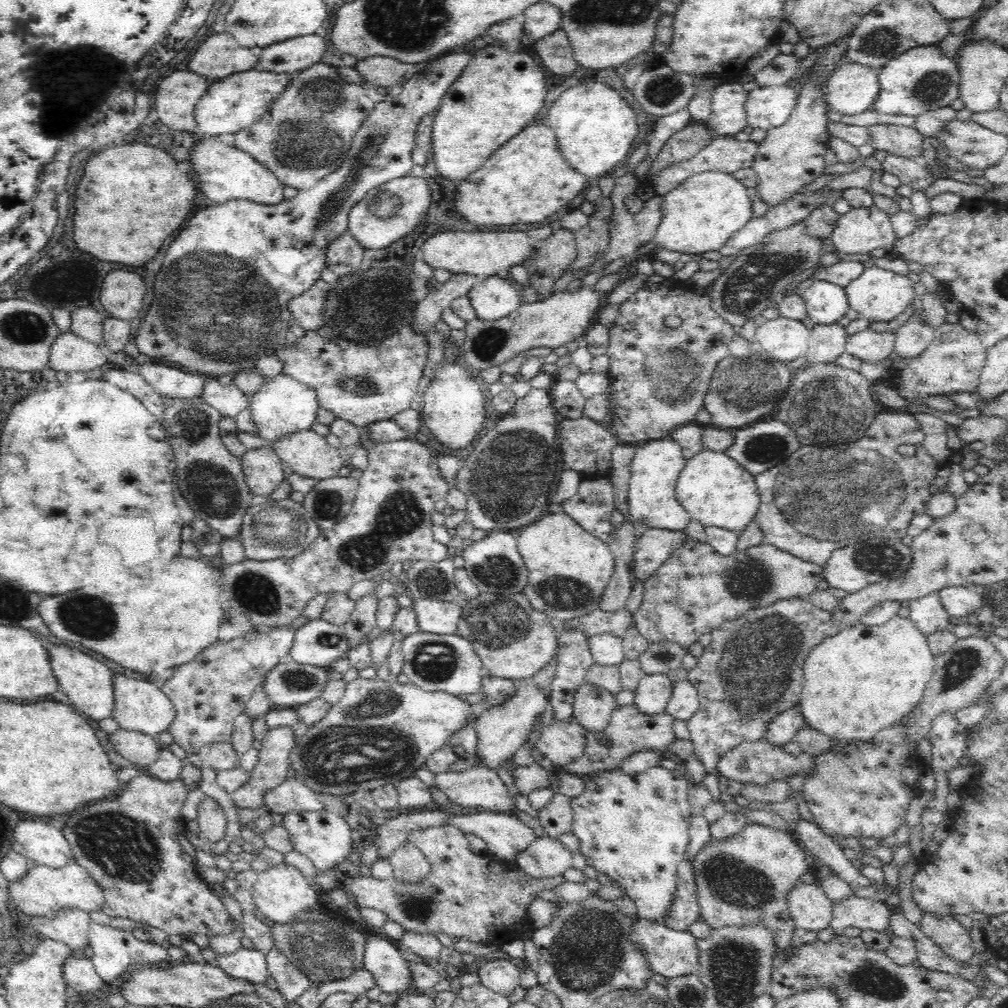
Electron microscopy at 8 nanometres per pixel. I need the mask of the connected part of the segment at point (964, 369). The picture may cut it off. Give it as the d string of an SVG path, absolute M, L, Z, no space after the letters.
M944 323L935 328L934 340L923 353L906 359L892 353L891 376L899 378L899 395L918 403L924 396L948 396L958 392L977 392L982 369L987 359L987 350L974 331L968 331L960 323Z

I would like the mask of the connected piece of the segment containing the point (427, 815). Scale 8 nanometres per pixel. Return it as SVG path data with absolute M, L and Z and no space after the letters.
M440 810L421 811L418 813L401 813L387 819L377 828L374 846L378 848L377 859L388 859L393 850L409 841L412 831L448 825L450 813Z

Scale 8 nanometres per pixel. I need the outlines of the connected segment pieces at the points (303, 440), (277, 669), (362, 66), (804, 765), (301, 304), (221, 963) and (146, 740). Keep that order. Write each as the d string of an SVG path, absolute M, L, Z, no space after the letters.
M312 429L286 434L274 444L262 440L272 447L284 465L290 466L295 474L314 478L318 481L339 474L346 460L337 448Z
M278 663L264 676L264 691L271 708L297 707L320 697L329 682L330 667Z
M371 56L358 60L355 69L372 84L384 88L401 84L429 66L429 62L413 65L385 56Z
M747 741L736 748L729 750L720 758L718 762L719 776L725 776L730 780L747 784L763 785L770 781L778 779L786 779L794 772L800 770L807 775L813 771L813 764L816 756L802 752L797 756L786 753L781 747L775 746L770 742L763 741Z
M320 278L308 290L292 297L288 301L288 310L291 312L294 322L308 332L319 330L325 323L323 321L323 306L332 287L332 283L326 283Z
M248 943L239 946L234 954L216 957L216 965L224 970L224 973L230 974L233 978L248 981L254 986L265 984L270 977L267 964L266 956L251 948Z
M119 728L110 735L110 747L136 765L148 768L157 758L163 746L152 735L136 730Z

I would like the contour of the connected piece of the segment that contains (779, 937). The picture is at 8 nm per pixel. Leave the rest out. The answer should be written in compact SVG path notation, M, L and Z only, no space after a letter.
M747 824L742 830L731 837L710 841L693 859L694 876L696 881L697 903L700 905L700 918L705 920L712 929L721 926L762 925L774 931L777 952L775 957L782 957L780 953L786 949L787 955L793 951L791 940L796 928L789 913L787 894L798 883L798 878L810 870L806 859L808 854L793 832L778 830L763 824Z

